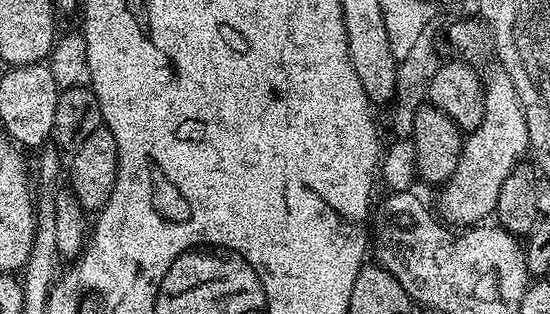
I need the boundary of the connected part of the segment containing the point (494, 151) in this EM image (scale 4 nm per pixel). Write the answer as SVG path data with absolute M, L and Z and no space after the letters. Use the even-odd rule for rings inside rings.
M493 63L489 70L484 70L485 114L483 123L475 132L464 138L457 170L449 180L440 186L437 197L436 212L442 222L453 227L472 227L484 222L485 217L494 212L499 199L499 187L503 179L511 175L514 167L522 164L521 157L530 152L527 119L515 91L515 83L507 75L500 63ZM450 221L450 222L449 222ZM461 225L461 226L457 226Z

